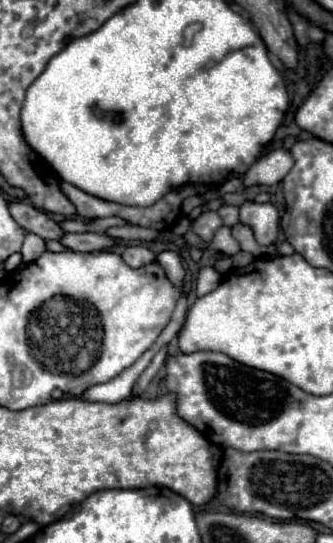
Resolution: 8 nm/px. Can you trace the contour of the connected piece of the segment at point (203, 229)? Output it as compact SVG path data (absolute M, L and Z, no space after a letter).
M206 210L206 212L202 212L202 214L196 218L196 222L194 222L194 232L196 232L202 240L210 242L212 236L214 236L214 232L216 232L216 228L220 228L220 226L222 226L222 218L220 218L216 212Z

